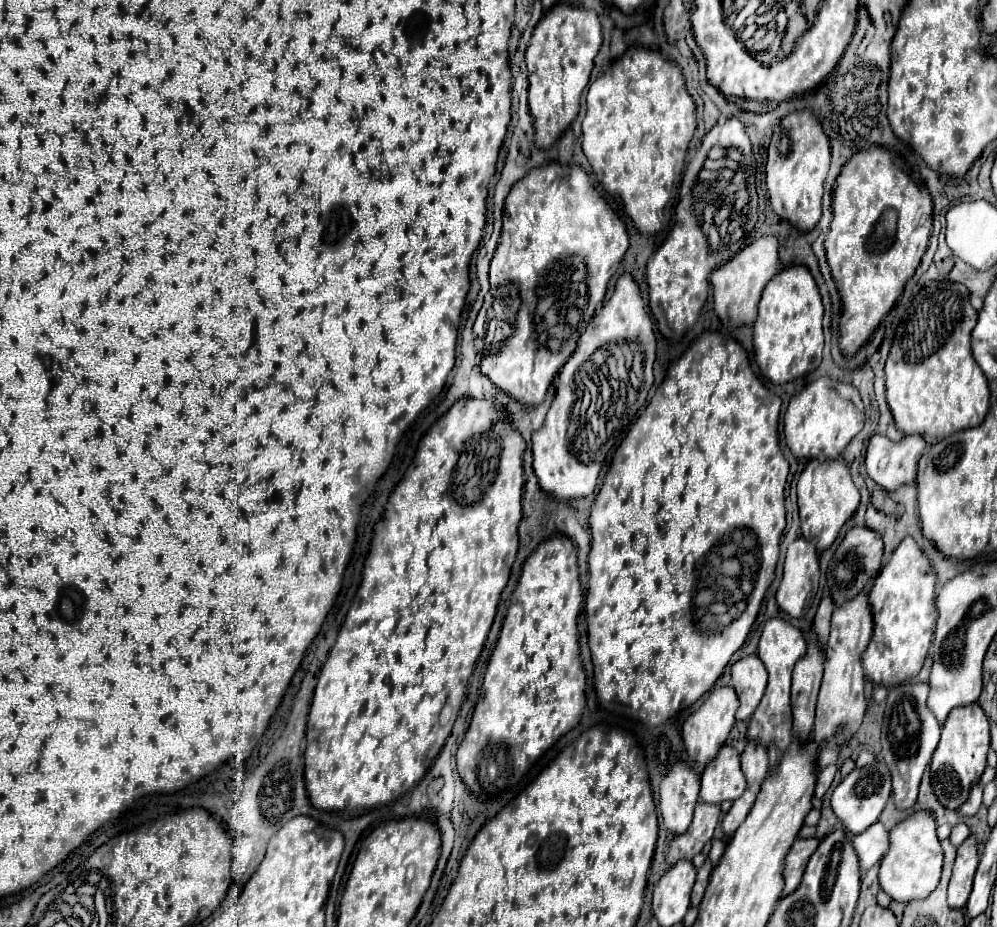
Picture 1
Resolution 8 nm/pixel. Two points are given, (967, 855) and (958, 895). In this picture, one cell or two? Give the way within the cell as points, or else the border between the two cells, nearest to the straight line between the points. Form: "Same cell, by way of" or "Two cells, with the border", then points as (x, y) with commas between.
Same cell, by way of (972, 861)

